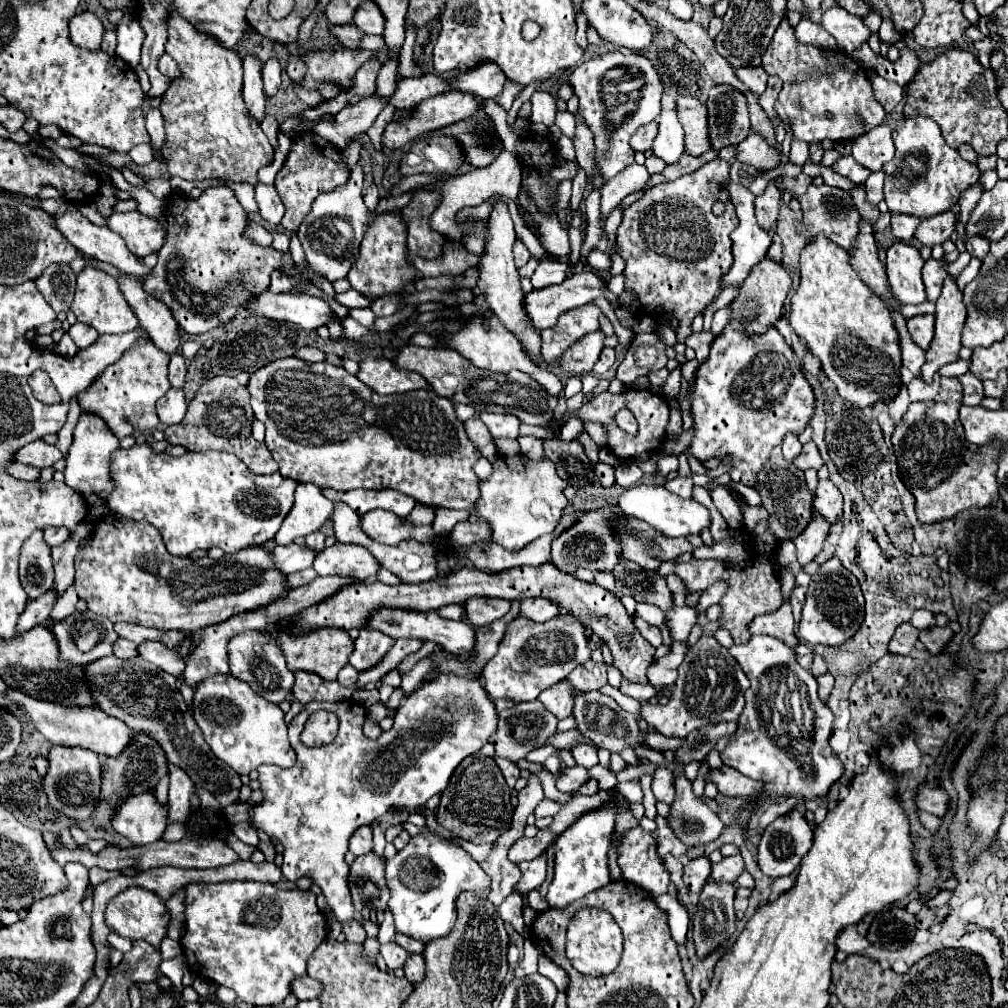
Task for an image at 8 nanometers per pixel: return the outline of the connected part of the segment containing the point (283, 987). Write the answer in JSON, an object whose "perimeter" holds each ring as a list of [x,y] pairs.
{"perimeter":[[[217,882],[217,884],[187,884],[187,898],[185,898],[185,936],[181,938],[181,946],[185,950],[187,962],[189,962],[189,970],[195,976],[201,978],[209,978],[213,980],[217,986],[227,986],[231,990],[237,992],[237,996],[251,1004],[251,1006],[279,1006],[283,1004],[283,1000],[291,994],[291,980],[305,976],[307,974],[307,960],[309,956],[315,952],[315,948],[325,940],[327,936],[327,920],[321,914],[321,910],[317,908],[317,896],[311,890],[279,890],[275,884],[261,884],[261,882]]]}

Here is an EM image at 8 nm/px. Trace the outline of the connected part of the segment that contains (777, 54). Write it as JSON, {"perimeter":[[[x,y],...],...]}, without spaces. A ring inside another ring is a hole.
{"perimeter":[[[787,20],[779,24],[763,56],[763,68],[767,70],[767,74],[777,74],[783,80],[783,92],[779,92],[775,110],[785,124],[791,122],[795,140],[803,142],[821,142],[823,138],[831,138],[833,142],[851,140],[879,126],[885,120],[883,108],[875,104],[871,82],[863,66],[859,66],[851,56],[843,52],[835,54],[815,46],[799,44]],[[857,116],[861,116],[863,122],[859,122]]]}

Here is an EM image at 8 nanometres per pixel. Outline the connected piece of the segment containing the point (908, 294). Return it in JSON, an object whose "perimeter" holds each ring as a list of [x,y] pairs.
{"perimeter":[[[895,242],[887,250],[887,276],[895,298],[901,304],[921,304],[927,300],[921,268],[925,260],[919,250],[907,242]]]}

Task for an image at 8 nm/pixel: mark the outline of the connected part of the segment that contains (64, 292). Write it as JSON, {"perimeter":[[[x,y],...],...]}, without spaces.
{"perimeter":[[[51,264],[35,280],[35,284],[57,314],[67,312],[71,308],[75,294],[75,272],[69,264]]]}

